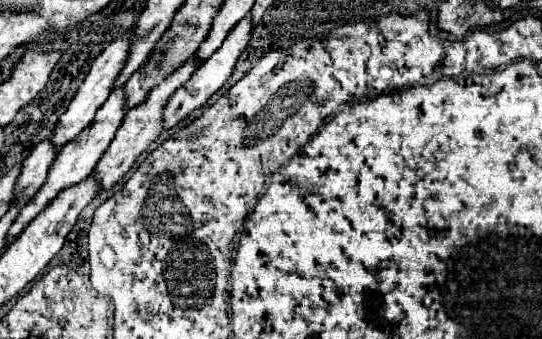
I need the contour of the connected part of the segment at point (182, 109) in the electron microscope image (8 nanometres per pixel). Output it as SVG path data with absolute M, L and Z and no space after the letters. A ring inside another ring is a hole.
M247 16L247 20L241 20L237 26L235 26L235 32L231 32L231 36L227 36L227 40L223 42L223 46L219 48L219 52L215 52L215 56L211 56L211 60L203 62L203 66L197 68L195 76L191 76L191 80L187 80L187 84L183 84L183 88L179 88L179 92L175 92L169 102L165 104L165 110L163 110L163 132L177 126L181 120L185 120L193 110L201 108L225 82L227 78L231 76L233 68L235 68L235 62L239 58L239 54L245 50L245 46L249 44L249 38L251 38L251 20Z

